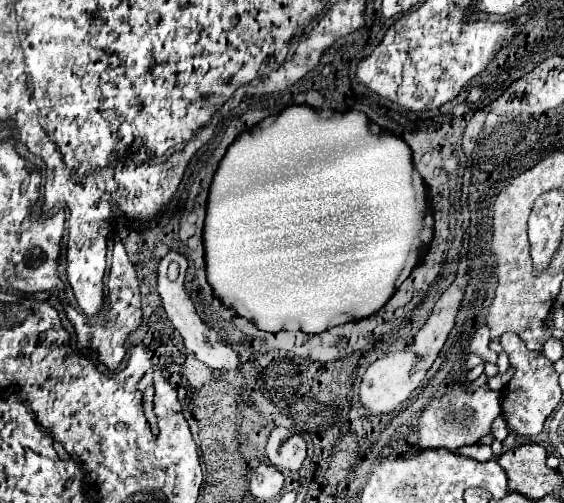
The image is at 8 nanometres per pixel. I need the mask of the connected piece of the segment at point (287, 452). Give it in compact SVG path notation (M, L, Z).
M274 428L266 444L266 454L280 472L300 470L306 458L306 440L288 428Z

